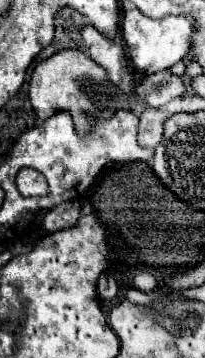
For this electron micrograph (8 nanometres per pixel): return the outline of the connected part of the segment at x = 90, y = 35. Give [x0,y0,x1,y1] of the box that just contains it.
[81,25,133,93]

